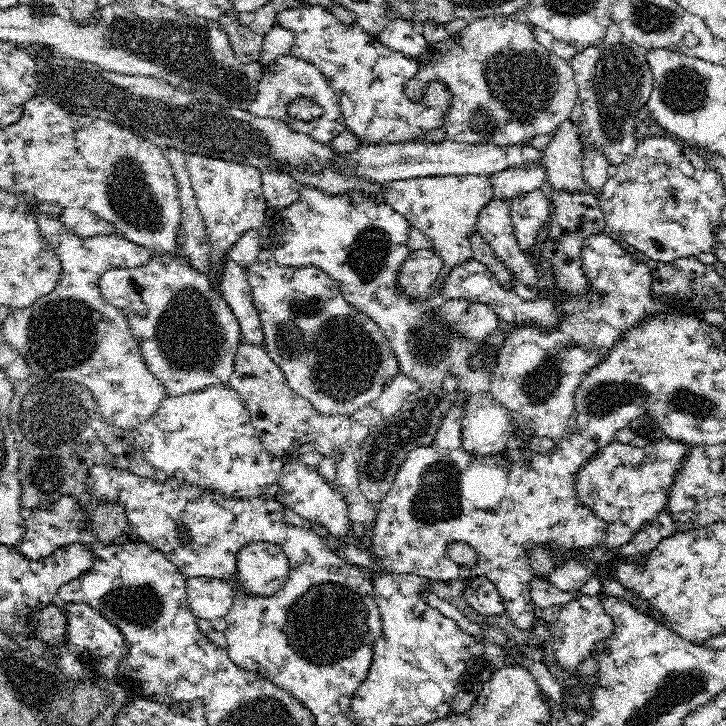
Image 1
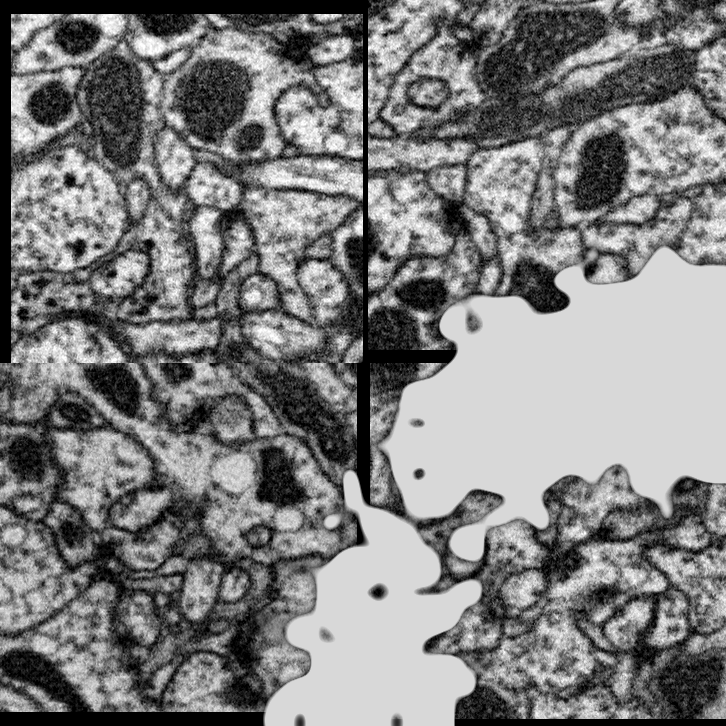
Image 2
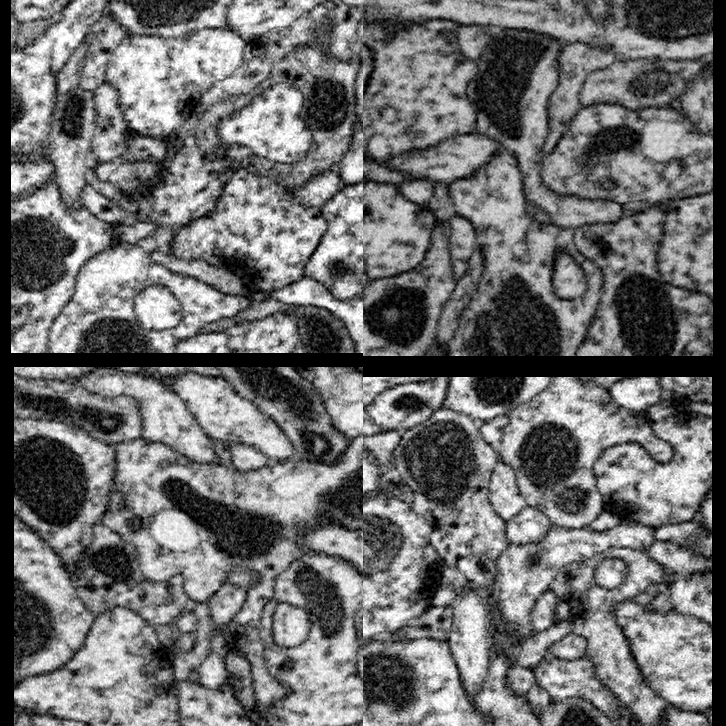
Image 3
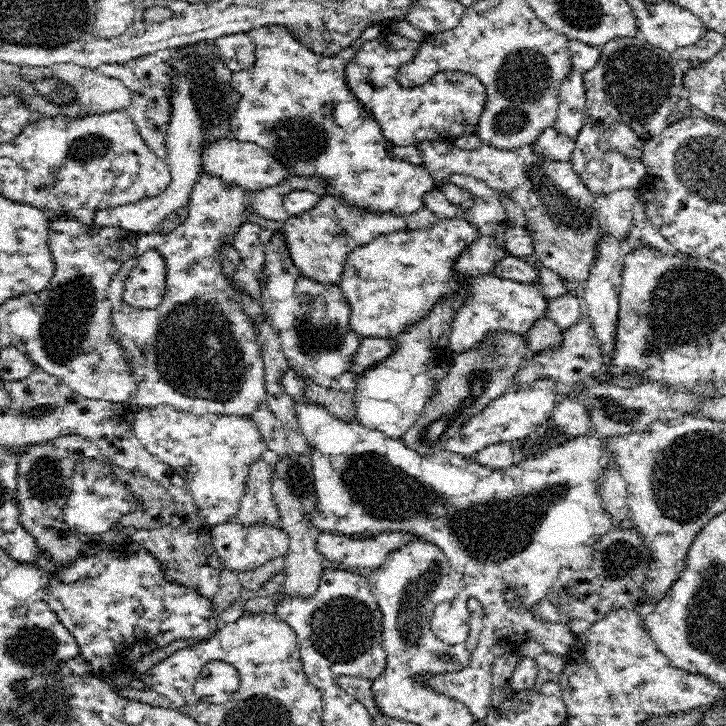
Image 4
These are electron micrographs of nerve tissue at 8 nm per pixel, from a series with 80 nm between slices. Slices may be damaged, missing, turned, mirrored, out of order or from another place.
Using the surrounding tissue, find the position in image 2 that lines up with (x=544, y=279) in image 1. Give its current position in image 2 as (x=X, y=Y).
(x=192, y=293)

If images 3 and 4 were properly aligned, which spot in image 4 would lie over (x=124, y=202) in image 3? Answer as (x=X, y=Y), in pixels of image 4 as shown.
(x=249, y=576)

